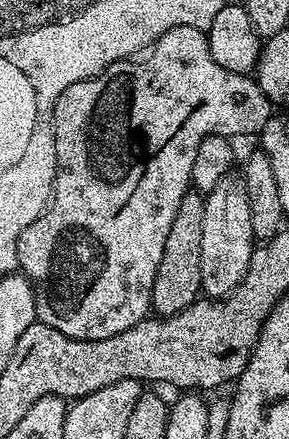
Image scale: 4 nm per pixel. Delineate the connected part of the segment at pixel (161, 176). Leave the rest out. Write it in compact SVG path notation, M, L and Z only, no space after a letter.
M194 25L169 28L169 32L161 35L150 47L149 53L143 57L140 57L138 60L120 60L115 62L112 66L105 67L96 78L86 78L77 84L69 84L69 88L65 88L65 92L61 92L61 96L55 105L55 185L53 187L53 197L48 202L47 208L44 210L42 216L37 220L33 220L33 224L29 224L29 228L25 228L25 232L21 232L19 243L17 244L17 256L19 257L18 269L26 274L27 279L31 282L31 287L35 289L36 319L45 324L49 324L49 328L57 328L57 332L65 332L65 336L76 338L77 340L96 342L97 340L105 340L109 336L117 336L117 332L125 332L125 328L133 328L133 324L137 324L142 318L148 317L152 313L151 293L153 292L153 280L157 280L157 268L161 264L161 256L165 252L165 236L169 236L169 228L173 225L173 216L177 216L177 208L180 207L181 200L192 189L191 173L193 172L193 160L197 160L197 148L201 144L201 140L214 134L232 140L238 139L238 134L258 135L265 128L265 124L269 121L273 113L273 103L267 98L265 92L261 90L256 79L245 74L234 74L225 68L221 68L221 64L217 64L217 60L213 60L213 56L209 52L206 33L198 30Z

